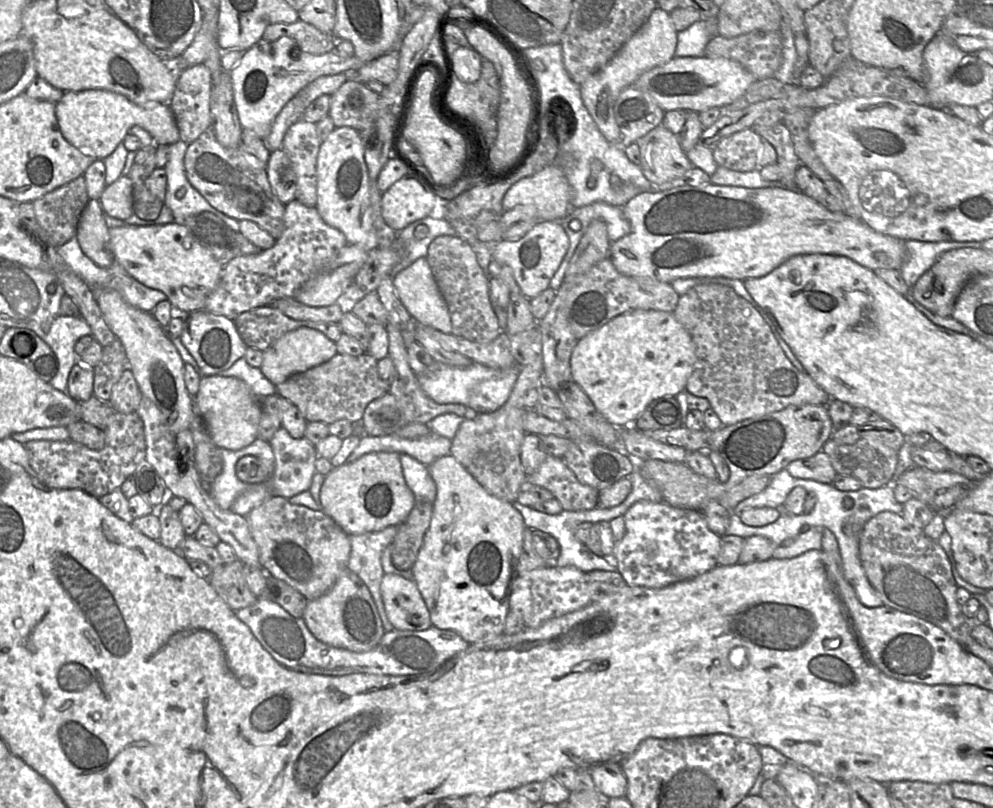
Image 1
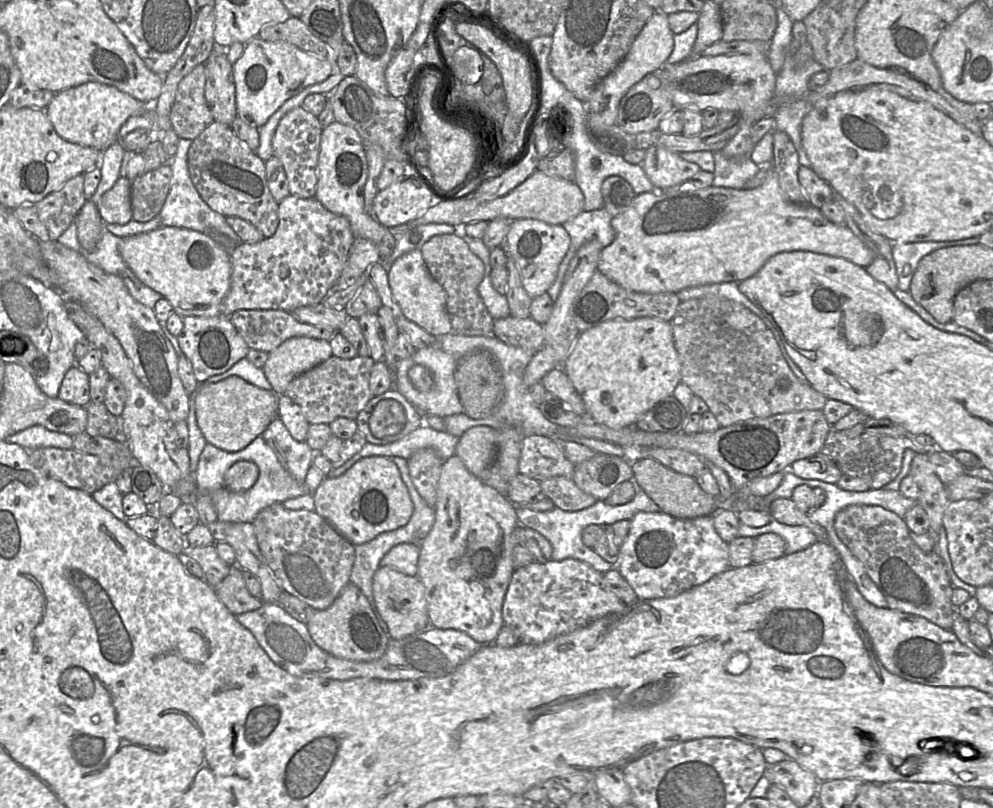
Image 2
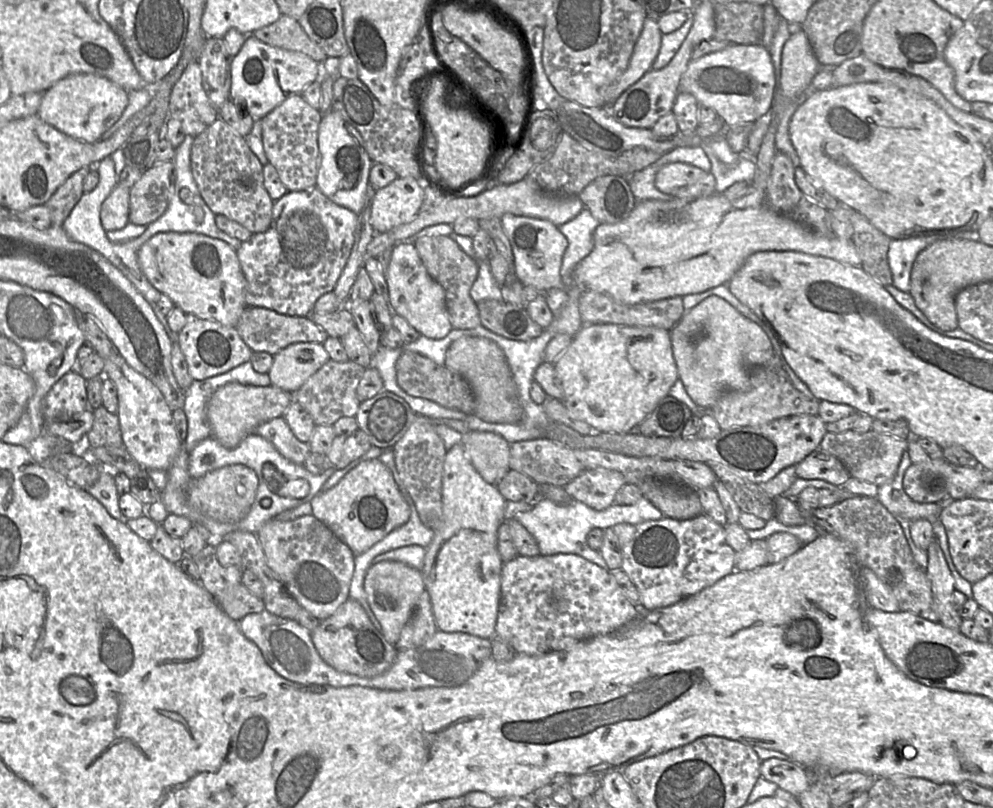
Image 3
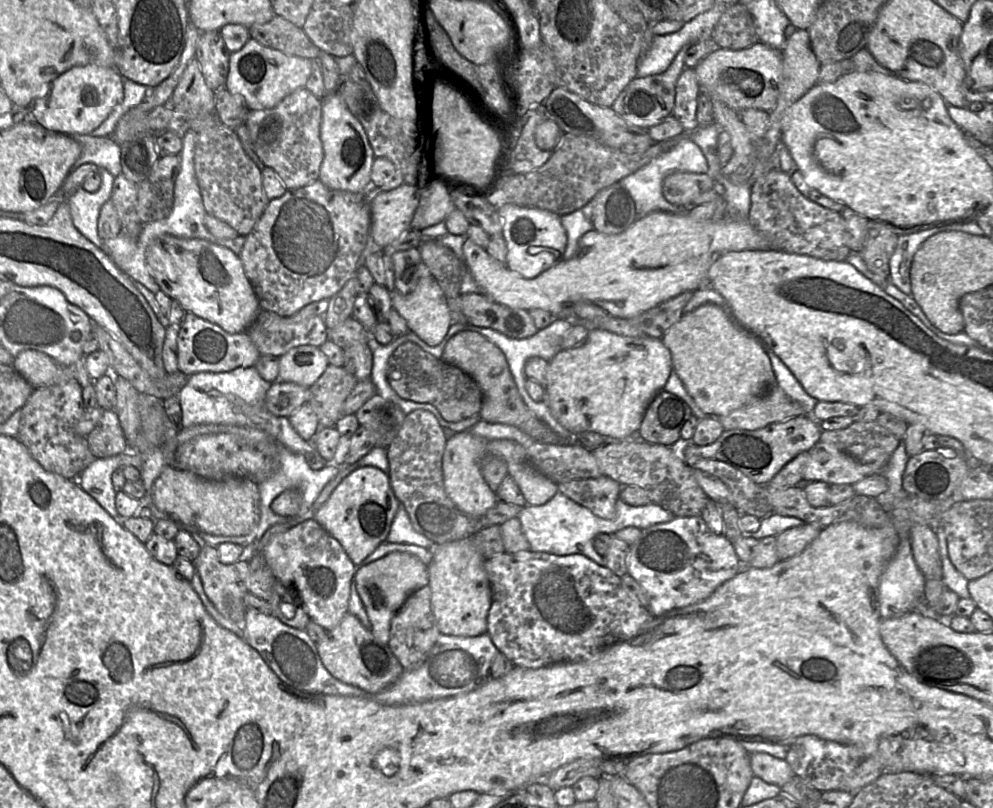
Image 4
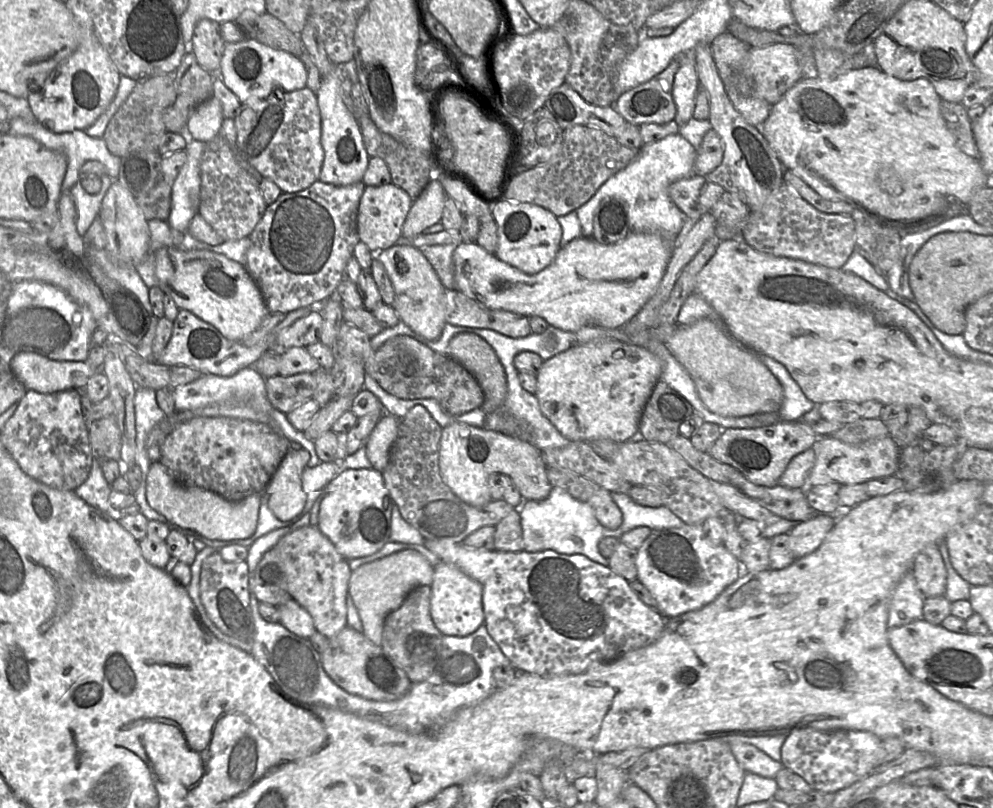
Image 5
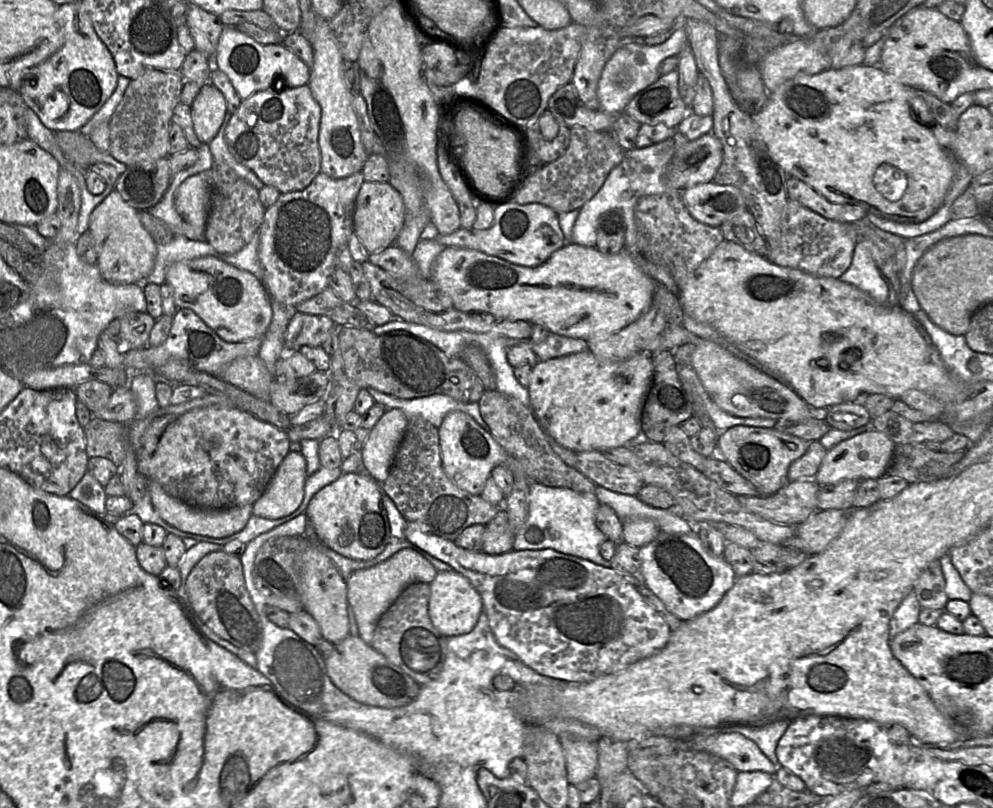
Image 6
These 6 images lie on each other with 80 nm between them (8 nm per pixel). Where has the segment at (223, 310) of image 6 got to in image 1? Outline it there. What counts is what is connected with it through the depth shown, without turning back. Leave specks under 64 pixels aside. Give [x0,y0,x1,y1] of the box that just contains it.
[109,222,223,314]

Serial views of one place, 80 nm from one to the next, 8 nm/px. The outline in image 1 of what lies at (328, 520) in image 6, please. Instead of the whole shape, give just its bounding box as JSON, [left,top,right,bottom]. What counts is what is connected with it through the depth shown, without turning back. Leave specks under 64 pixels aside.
[320,452,415,534]

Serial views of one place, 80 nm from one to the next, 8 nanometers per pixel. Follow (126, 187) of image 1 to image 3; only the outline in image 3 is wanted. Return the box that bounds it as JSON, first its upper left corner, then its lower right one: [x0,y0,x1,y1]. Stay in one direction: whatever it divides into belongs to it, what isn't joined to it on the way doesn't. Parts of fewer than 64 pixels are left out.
[100,185,130,230]

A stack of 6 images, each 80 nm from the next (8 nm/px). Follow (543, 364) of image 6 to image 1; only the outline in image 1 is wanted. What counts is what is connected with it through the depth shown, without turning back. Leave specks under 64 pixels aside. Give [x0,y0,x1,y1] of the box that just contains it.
[570,309,695,428]

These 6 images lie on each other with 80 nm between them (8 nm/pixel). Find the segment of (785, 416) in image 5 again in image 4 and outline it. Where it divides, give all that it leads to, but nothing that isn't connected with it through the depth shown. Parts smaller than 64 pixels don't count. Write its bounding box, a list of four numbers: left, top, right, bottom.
[765,347,818,415]

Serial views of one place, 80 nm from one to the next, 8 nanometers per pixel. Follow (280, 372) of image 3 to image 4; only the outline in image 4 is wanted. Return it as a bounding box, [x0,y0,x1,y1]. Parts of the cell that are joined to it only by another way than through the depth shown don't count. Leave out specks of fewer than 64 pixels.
[276,346,328,387]

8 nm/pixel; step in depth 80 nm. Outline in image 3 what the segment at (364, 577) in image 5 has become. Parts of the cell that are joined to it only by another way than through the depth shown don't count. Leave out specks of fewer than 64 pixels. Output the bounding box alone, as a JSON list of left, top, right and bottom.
[364,560,426,645]

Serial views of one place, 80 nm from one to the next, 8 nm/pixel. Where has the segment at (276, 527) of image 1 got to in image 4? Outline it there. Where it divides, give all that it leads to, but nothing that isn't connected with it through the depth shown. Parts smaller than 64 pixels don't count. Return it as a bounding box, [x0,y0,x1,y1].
[262,517,356,631]

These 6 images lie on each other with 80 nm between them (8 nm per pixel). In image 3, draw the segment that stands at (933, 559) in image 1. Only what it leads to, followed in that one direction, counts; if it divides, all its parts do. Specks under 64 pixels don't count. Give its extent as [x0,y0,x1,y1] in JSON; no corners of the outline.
[803,495,939,622]

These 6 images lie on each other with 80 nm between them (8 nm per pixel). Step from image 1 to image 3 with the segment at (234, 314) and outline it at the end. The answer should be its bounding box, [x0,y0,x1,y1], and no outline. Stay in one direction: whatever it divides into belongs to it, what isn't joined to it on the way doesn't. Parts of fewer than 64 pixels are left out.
[236,186,359,316]

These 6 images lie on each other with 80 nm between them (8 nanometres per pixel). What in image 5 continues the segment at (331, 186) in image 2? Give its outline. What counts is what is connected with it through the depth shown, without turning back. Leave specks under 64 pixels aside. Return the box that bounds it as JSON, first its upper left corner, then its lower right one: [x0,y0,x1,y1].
[316,66,370,186]

